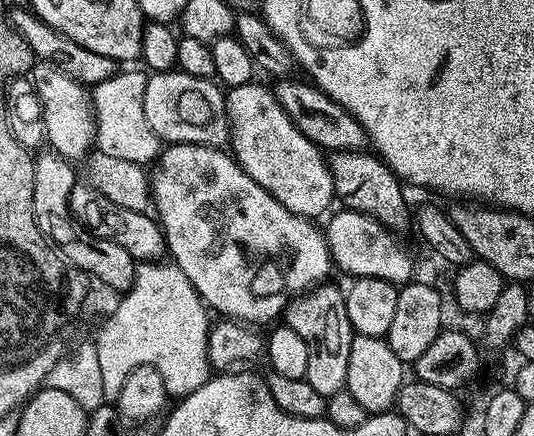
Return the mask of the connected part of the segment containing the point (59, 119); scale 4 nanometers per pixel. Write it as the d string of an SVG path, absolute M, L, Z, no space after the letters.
M39 62L29 73L35 86L35 93L43 103L41 127L47 131L56 153L64 158L83 156L90 148L96 147L96 117L92 93L88 85L76 80L57 67L56 64Z

